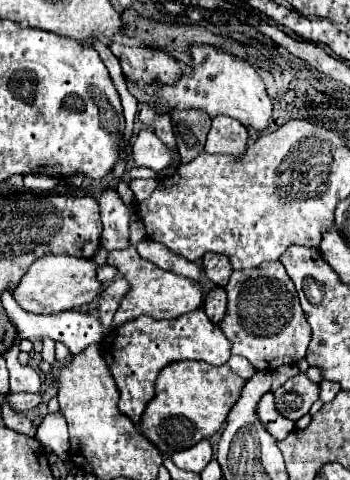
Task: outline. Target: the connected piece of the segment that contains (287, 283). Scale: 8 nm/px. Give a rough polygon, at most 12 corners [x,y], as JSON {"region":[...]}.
{"region":[[278,260],[234,272],[220,322],[232,354],[274,372],[312,330]]}

